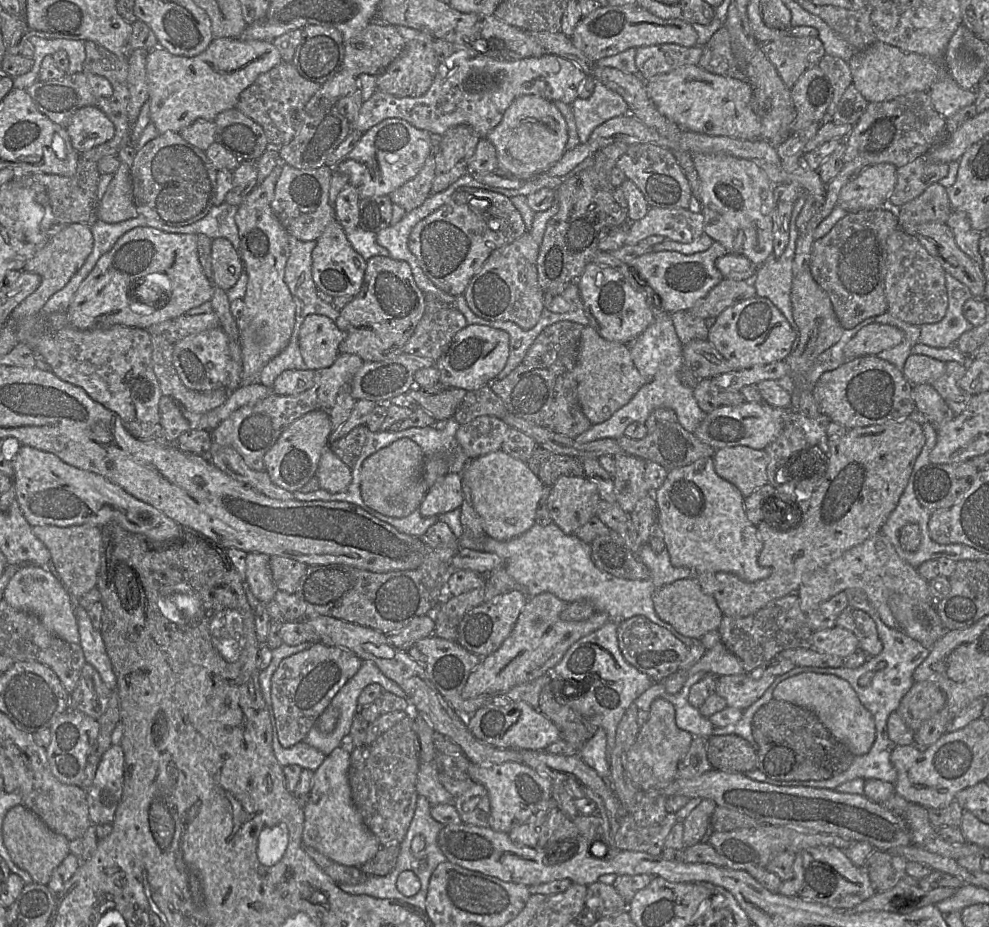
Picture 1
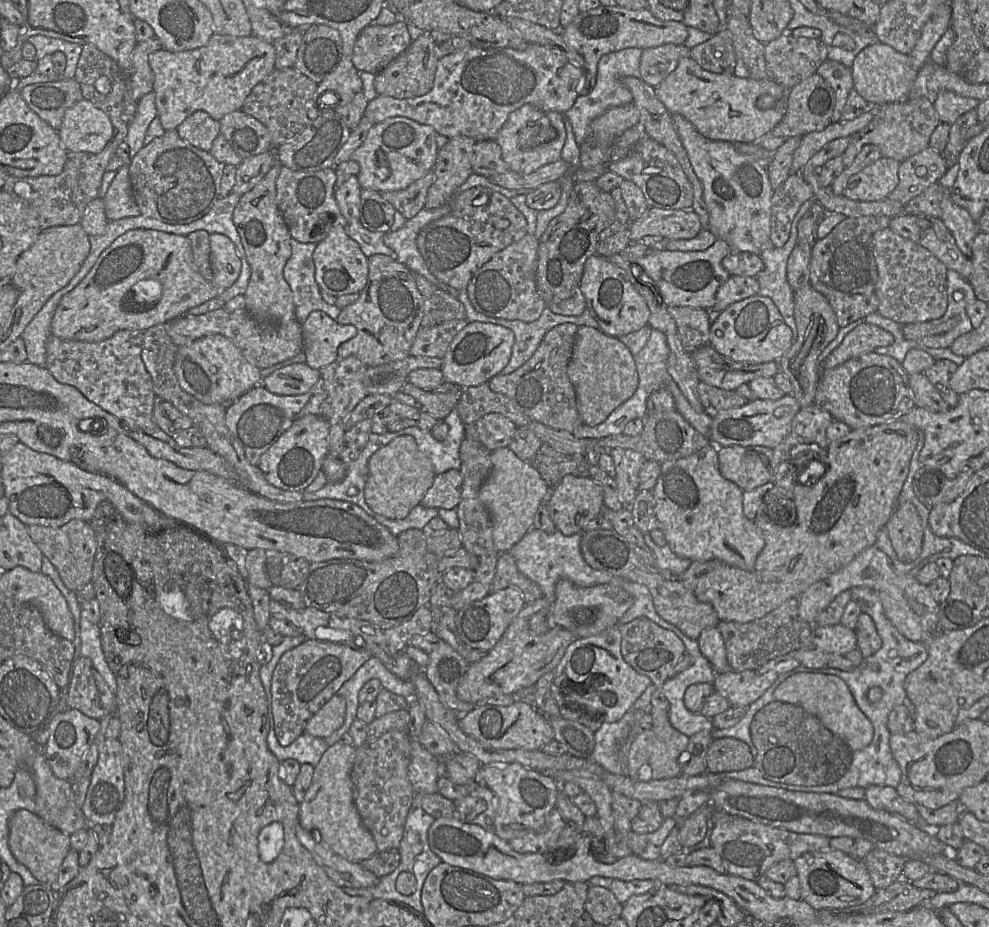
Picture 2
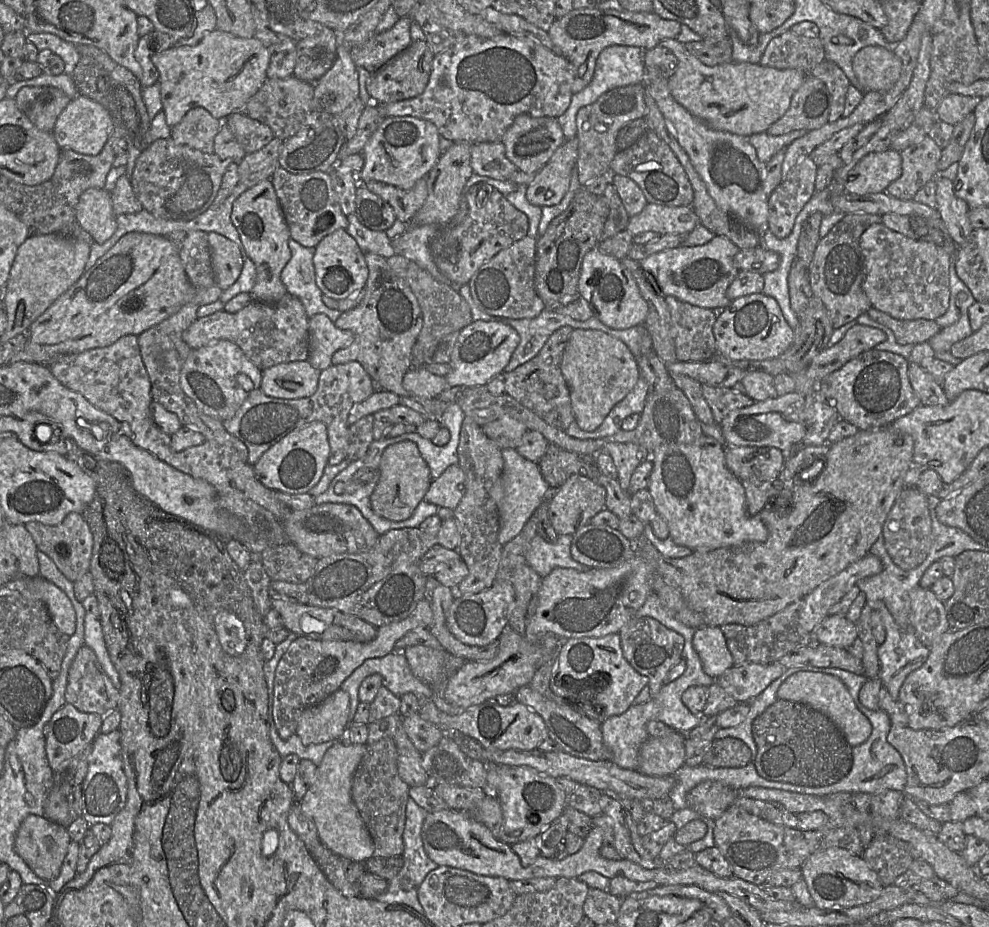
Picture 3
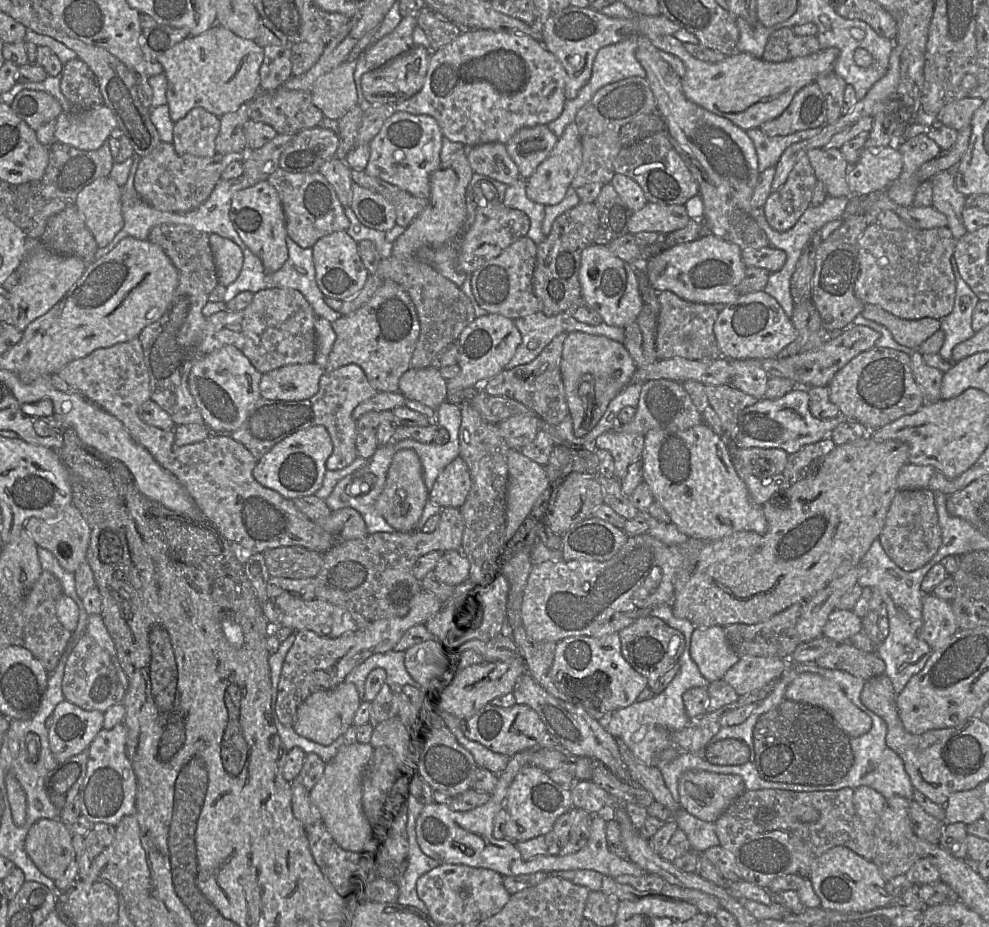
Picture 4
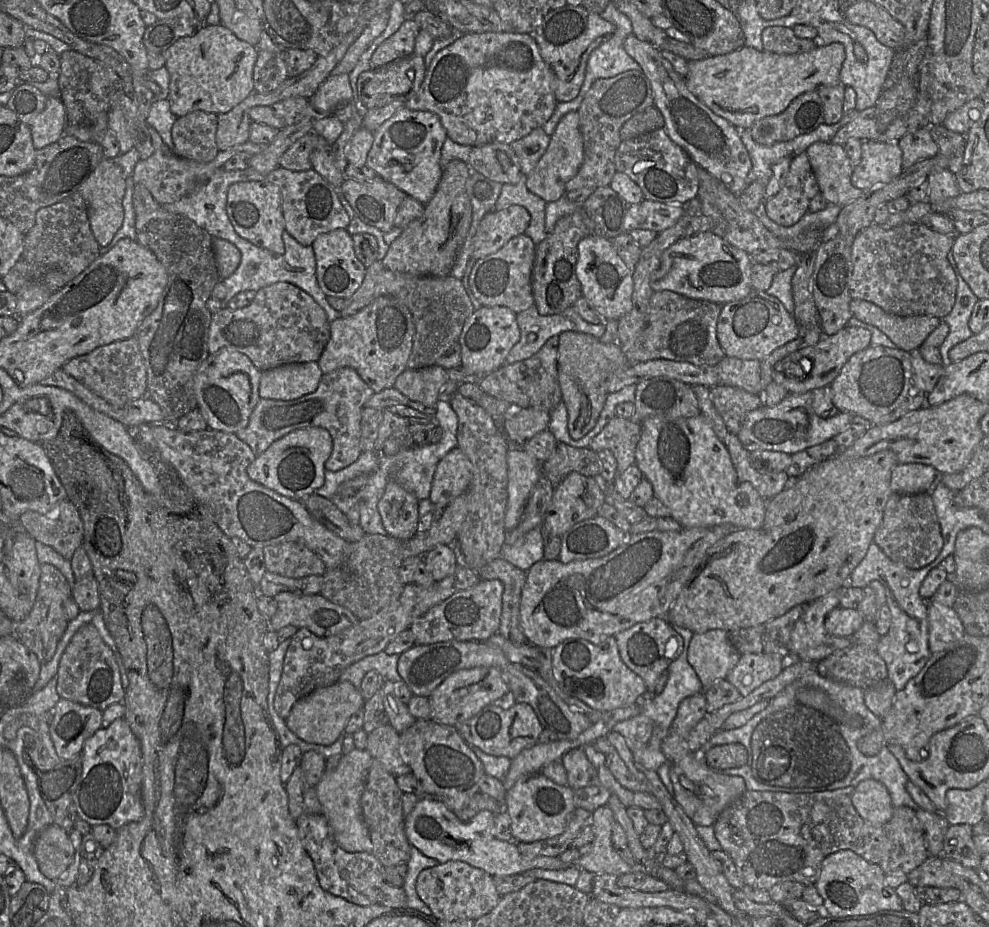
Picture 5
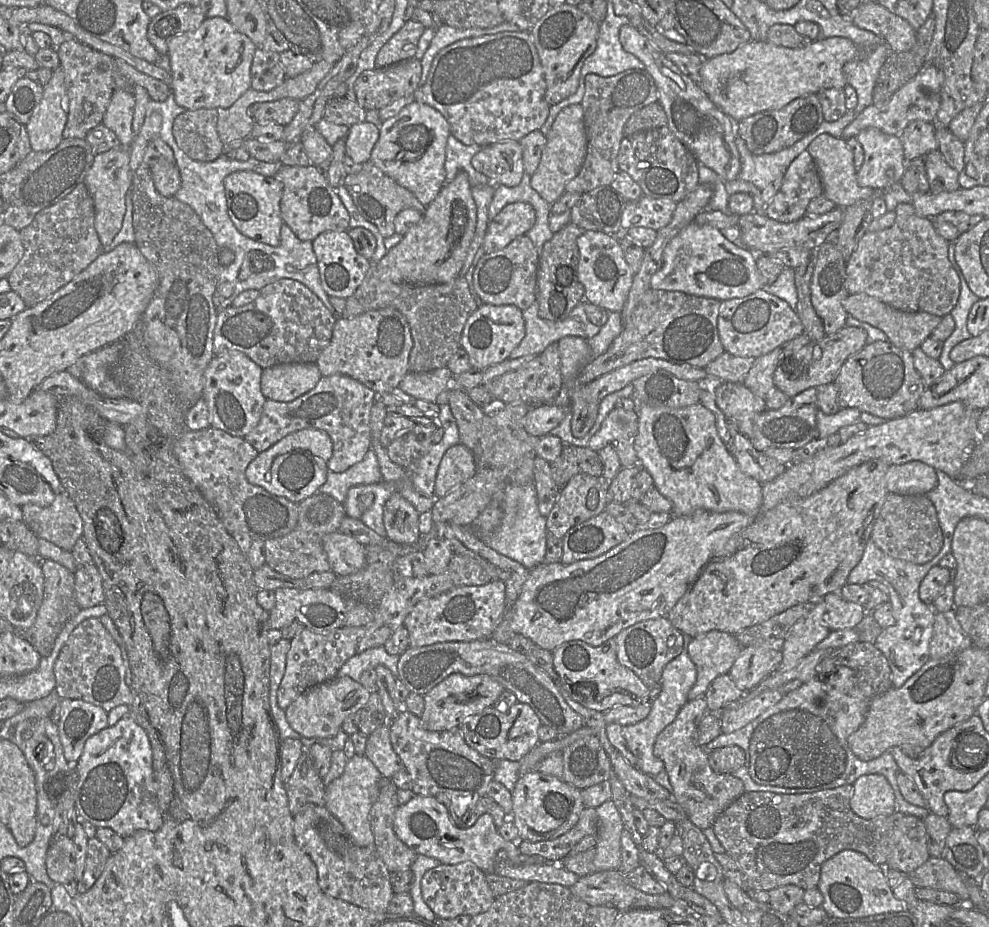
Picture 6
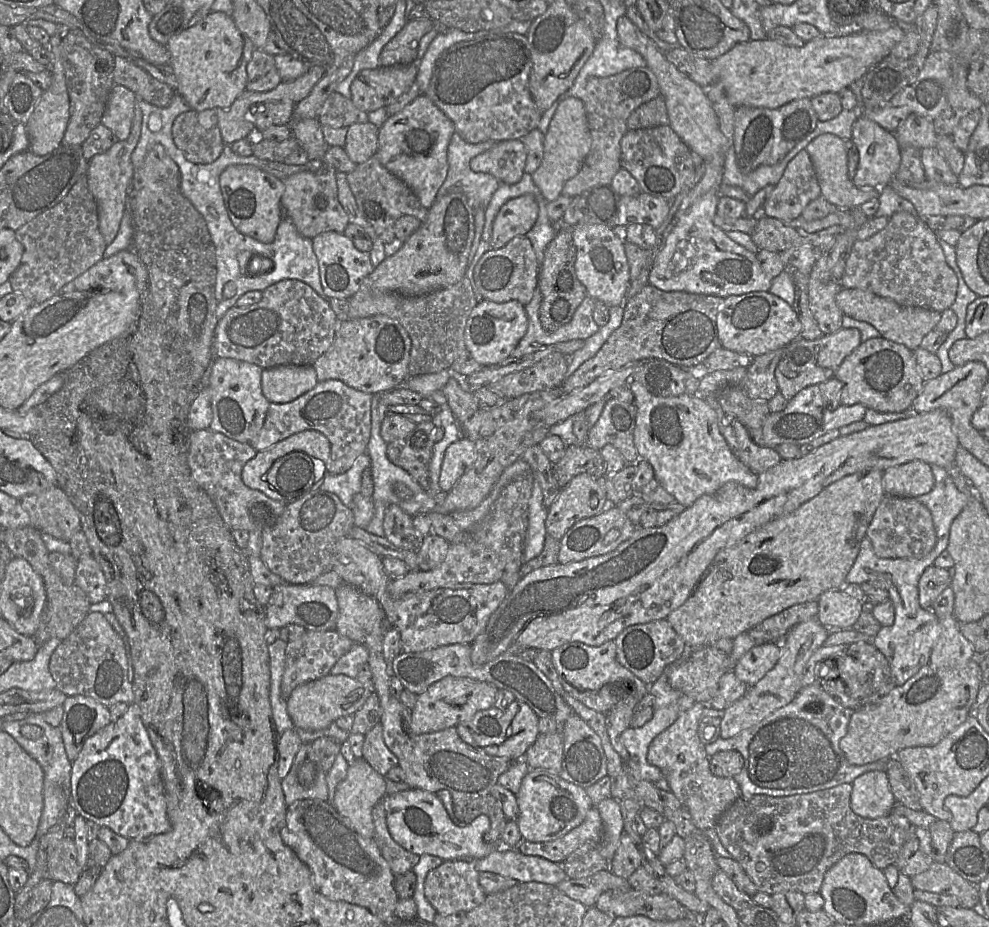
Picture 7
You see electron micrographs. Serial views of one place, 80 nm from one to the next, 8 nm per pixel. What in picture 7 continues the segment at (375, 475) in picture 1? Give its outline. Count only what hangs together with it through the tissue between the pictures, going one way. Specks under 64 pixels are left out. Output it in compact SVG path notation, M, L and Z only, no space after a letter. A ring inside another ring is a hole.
M391 504L386 507L383 528L386 539L396 547L418 551L422 537L414 527L413 516L399 506Z

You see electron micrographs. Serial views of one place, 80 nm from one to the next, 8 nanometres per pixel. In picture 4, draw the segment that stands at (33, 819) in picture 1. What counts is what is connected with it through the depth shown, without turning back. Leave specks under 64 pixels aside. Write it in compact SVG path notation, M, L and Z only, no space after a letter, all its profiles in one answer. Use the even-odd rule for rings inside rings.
M41 818L29 829L25 851L39 871L53 881L63 876L73 856L72 832L59 818Z

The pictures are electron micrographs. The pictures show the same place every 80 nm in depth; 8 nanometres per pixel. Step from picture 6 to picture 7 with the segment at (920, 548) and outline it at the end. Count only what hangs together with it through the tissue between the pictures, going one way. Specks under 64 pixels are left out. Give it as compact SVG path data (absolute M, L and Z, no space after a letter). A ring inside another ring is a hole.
M885 494L867 529L875 554L880 558L916 558L928 555L937 542L930 510L916 498Z

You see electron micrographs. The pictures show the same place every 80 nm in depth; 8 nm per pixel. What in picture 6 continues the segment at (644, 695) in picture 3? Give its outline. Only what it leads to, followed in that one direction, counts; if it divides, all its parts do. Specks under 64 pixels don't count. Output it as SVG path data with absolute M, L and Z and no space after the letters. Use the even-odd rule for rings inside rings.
M682 633L684 638L683 650L679 656L670 661L663 669L660 685L662 687L660 695L651 705L649 715L642 721L622 727L622 735L627 742L627 746L636 758L636 768L643 773L655 777L664 769L664 763L653 753L657 736L671 724L681 708L688 701L688 693L697 680L697 670L695 664L689 657L688 647L693 639L691 636Z

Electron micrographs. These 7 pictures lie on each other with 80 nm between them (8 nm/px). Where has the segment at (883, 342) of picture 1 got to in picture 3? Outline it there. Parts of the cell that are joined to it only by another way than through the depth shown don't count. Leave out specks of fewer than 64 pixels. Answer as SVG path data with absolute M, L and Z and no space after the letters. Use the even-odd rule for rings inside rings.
M856 324L838 343L826 347L812 359L807 375L821 381L859 354L884 342L886 338L886 334L880 329Z

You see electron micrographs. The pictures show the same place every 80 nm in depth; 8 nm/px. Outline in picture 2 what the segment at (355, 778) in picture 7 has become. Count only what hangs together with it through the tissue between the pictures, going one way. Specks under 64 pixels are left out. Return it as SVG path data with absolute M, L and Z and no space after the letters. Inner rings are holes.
M341 740L328 747L315 766L311 785L300 803L299 824L337 855L360 863L378 850L353 801L351 770L356 750L353 745L346 745Z

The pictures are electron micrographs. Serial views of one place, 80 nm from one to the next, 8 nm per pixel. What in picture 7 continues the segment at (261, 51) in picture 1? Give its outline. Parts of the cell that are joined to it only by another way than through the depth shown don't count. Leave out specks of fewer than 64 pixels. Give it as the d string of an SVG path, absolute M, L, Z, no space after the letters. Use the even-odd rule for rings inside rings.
M209 12L194 26L171 37L166 45L171 54L170 65L178 82L178 93L191 110L203 111L212 108L230 108L235 99L246 90L246 67L255 49L252 41L235 25L231 16L223 12Z

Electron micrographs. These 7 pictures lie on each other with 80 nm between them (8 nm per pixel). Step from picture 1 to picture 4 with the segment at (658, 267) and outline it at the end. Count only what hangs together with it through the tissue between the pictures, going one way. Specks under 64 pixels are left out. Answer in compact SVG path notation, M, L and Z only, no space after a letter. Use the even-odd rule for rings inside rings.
M712 233L664 249L645 262L637 261L632 265L637 272L646 273L650 285L657 292L671 291L690 302L725 305L738 298L737 286L746 269L741 257L741 248Z

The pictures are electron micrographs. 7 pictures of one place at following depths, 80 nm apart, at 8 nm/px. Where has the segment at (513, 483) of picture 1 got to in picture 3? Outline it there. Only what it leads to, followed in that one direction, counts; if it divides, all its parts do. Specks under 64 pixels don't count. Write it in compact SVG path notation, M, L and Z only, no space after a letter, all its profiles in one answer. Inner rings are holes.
M502 449L504 468L501 478L490 490L497 504L500 520L498 540L504 546L514 539L543 502L549 484L544 480L537 463L521 456L515 449Z

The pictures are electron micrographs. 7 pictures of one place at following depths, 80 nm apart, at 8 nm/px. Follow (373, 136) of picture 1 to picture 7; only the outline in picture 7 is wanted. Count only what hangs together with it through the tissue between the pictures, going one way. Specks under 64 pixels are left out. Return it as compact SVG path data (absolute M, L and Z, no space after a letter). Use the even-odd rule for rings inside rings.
M424 93L400 112L389 116L378 132L376 155L382 165L408 185L421 204L430 208L437 199L437 192L448 173L448 146L455 132L453 122Z

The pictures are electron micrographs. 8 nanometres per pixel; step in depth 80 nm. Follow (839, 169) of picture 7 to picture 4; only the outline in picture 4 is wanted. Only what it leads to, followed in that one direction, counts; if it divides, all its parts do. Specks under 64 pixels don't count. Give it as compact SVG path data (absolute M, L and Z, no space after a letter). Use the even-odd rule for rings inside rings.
M816 148L807 152L815 176L821 181L827 195L831 197L853 196L848 183L847 172L850 164L837 148Z

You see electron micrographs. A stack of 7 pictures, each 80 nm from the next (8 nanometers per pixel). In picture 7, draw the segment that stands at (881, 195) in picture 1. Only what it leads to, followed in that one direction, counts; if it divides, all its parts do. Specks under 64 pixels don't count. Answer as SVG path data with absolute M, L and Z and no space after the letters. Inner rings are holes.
M861 114L852 126L851 140L859 152L859 165L853 178L855 186L881 188L889 185L896 178L901 163L900 146L895 135Z

